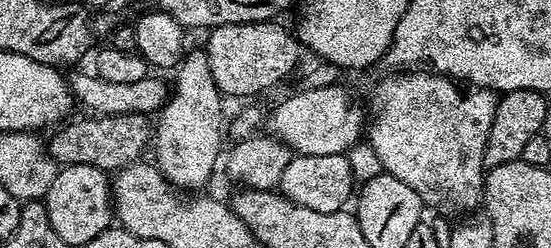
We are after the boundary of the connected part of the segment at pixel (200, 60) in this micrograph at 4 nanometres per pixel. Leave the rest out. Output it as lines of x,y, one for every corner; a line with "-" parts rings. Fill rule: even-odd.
187,50
186,54
182,56
181,63
176,68
174,77
169,98
156,115
156,126
152,131
152,151
154,147
152,159
158,170
162,172
162,176
173,187
179,189
202,189
205,188
202,186
209,181
210,174
214,171
214,166
217,163
219,166
220,156
223,154
222,131
224,135
224,119
222,123
222,102
224,102
224,96
219,91
216,81
212,77
212,69
208,65
208,57
205,50

